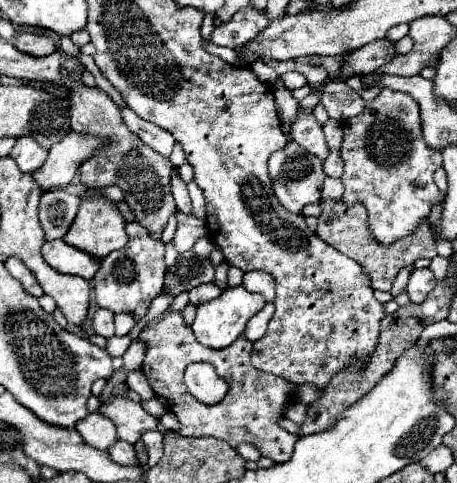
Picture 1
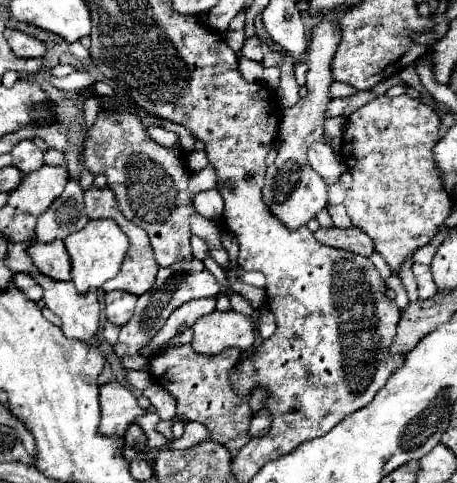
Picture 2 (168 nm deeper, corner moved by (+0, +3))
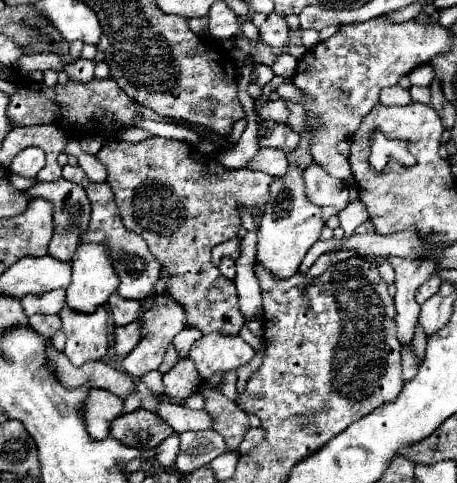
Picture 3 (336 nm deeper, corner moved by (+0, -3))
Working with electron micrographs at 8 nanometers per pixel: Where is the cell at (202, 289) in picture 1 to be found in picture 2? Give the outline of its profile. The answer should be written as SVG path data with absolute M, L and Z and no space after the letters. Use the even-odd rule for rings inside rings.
M201 298L201 300L189 300L189 302L185 302L181 308L177 308L169 316L167 324L163 326L163 330L157 332L157 336L149 342L149 346L143 348L141 354L143 356L153 356L159 346L163 346L165 342L169 342L179 332L191 328L201 316L205 316L205 314L209 314L213 310L215 310L215 298Z

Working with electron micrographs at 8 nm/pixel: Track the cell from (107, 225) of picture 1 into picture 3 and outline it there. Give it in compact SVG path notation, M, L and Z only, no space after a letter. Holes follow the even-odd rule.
M79 244L77 252L71 258L73 278L67 288L67 304L77 312L95 312L99 304L105 304L107 298L117 290L119 278L111 264L111 248L109 244Z

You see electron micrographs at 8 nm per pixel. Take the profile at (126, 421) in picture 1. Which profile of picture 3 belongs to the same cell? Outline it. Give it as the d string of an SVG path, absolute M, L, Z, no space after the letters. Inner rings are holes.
M93 388L83 404L87 432L95 440L105 440L111 430L111 422L123 416L123 400L109 390Z

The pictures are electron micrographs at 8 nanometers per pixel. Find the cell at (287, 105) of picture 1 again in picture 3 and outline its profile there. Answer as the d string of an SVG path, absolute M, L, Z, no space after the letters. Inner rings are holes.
M271 12L265 20L265 24L259 28L261 40L271 47L285 47L289 45L291 28L287 26L285 16Z

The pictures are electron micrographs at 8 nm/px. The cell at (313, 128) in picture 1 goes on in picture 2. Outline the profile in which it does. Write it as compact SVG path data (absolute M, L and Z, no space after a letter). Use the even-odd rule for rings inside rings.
M321 142L311 144L309 164L327 182L327 186L335 184L339 176L345 172L345 162L341 160L341 156L337 156L327 144L321 144Z

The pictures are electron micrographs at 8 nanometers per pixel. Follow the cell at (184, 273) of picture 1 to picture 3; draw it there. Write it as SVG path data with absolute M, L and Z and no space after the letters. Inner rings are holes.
M167 292L167 296L157 296L153 300L153 306L143 314L141 318L141 340L137 342L137 346L121 360L121 368L125 374L129 374L131 378L141 378L145 372L149 370L157 370L161 360L163 360L163 354L167 350L167 346L171 344L173 336L177 332L181 332L181 328L185 326L185 318L187 318L187 312L185 308Z

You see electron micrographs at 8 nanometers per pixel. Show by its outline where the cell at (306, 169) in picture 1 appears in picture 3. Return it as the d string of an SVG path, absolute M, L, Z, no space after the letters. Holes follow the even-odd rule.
M289 164L287 172L279 178L273 178L273 184L269 186L269 202L265 204L265 214L257 234L257 262L277 278L293 276L307 250L319 240L323 226L321 208L305 194L303 168Z

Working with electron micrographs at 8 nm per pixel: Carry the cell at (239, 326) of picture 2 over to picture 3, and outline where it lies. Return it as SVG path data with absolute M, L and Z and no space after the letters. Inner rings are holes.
M211 332L193 344L189 358L195 362L199 376L205 380L215 372L237 370L247 364L253 354L253 348L241 336L221 336Z

